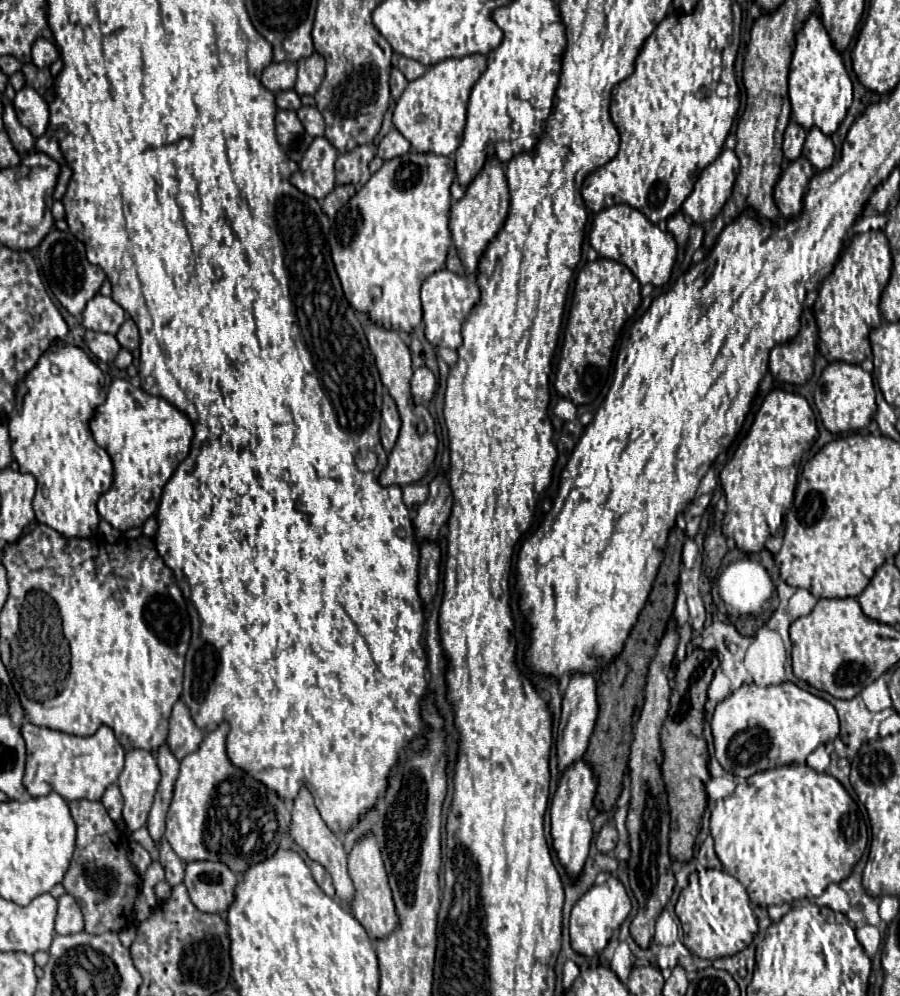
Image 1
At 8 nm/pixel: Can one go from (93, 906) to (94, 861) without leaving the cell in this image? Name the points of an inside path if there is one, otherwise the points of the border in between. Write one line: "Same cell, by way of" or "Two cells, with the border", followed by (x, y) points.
Same cell, by way of (92, 885)

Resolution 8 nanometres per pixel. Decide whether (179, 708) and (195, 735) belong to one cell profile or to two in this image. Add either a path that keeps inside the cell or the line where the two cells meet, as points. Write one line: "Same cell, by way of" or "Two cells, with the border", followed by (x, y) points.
Same cell, by way of (189, 726)

